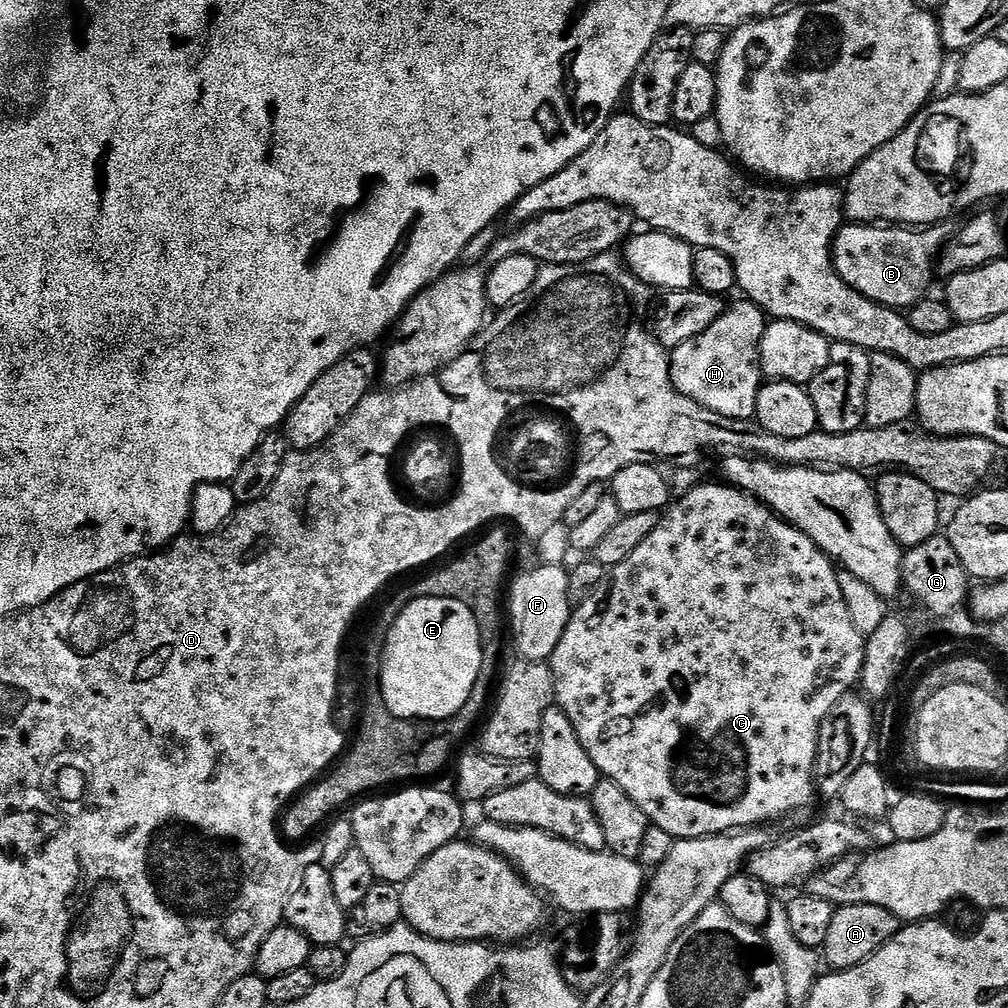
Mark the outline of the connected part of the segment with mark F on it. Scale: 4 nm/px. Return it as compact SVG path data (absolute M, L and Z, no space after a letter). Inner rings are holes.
M540 564L535 567L522 573L513 584L511 581L510 591L506 596L506 616L512 619L512 636L520 651L517 653L525 660L548 662L572 617L574 605L568 598L567 567L559 564Z

